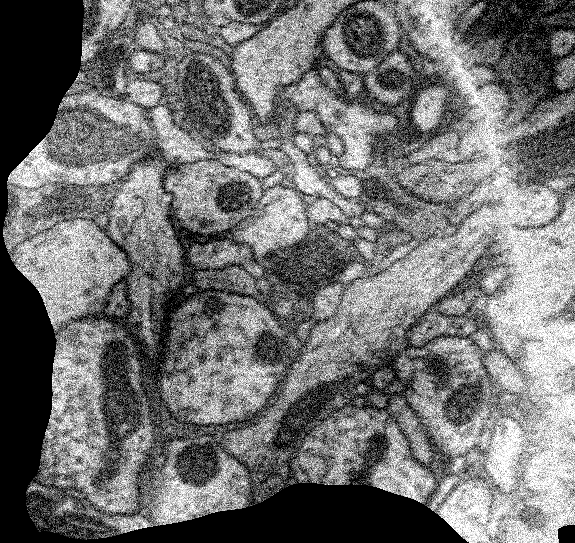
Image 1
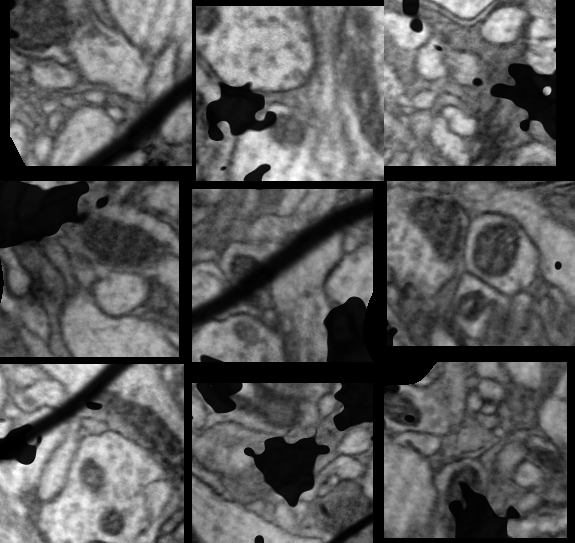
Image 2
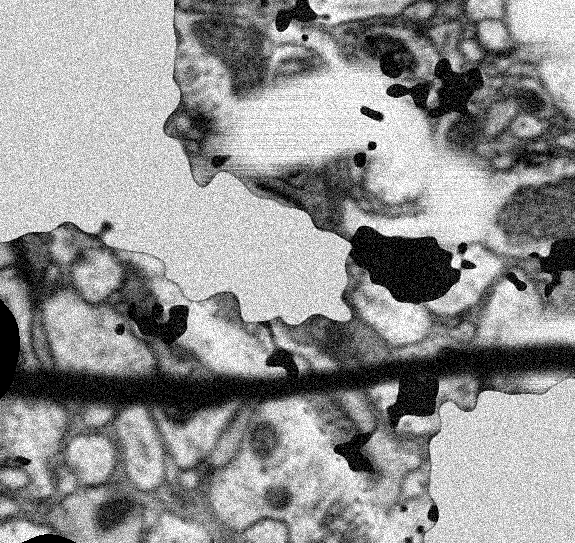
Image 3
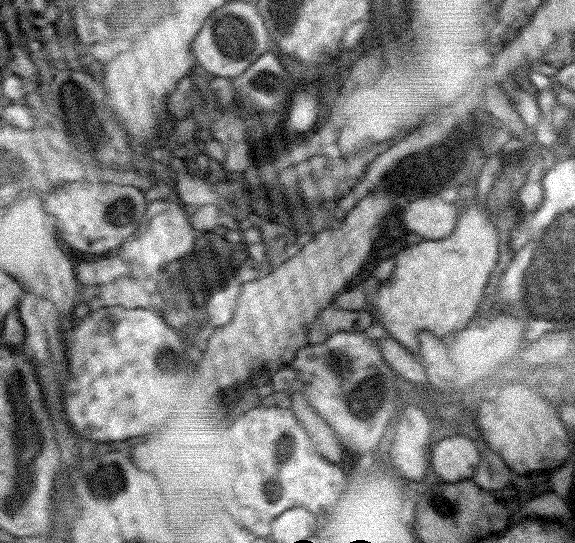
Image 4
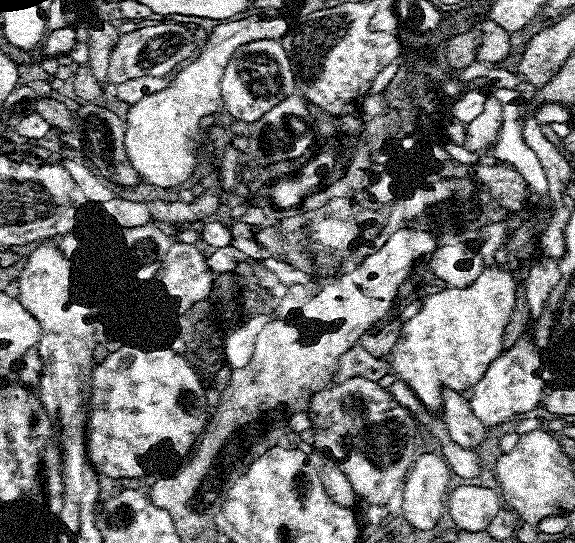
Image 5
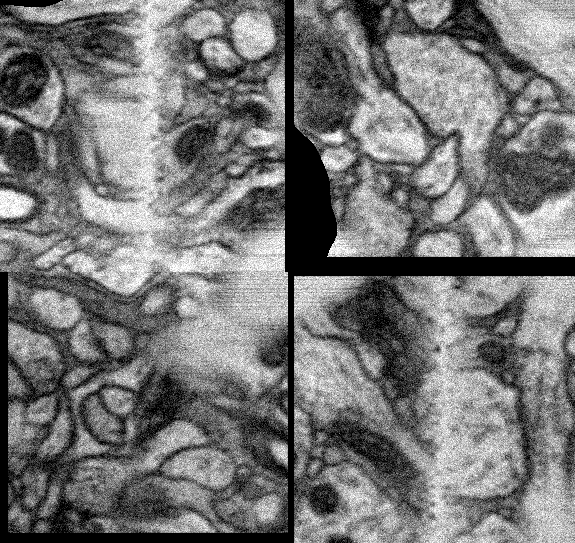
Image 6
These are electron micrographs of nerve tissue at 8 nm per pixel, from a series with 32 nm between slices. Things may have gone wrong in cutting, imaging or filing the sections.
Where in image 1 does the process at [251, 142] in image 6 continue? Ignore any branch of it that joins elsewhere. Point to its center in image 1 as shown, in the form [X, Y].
[143, 62]

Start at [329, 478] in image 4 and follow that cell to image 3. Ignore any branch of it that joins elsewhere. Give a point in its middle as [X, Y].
[276, 472]

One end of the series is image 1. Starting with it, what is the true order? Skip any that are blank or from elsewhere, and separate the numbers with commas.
1, 4, 2, 5, 3, 6

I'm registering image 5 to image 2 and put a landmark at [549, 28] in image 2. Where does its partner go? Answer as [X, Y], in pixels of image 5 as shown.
[371, 21]

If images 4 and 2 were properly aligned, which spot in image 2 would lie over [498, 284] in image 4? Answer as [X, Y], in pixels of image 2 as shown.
[92, 1]

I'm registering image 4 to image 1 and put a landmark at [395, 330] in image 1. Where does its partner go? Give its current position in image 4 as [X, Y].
[291, 330]

